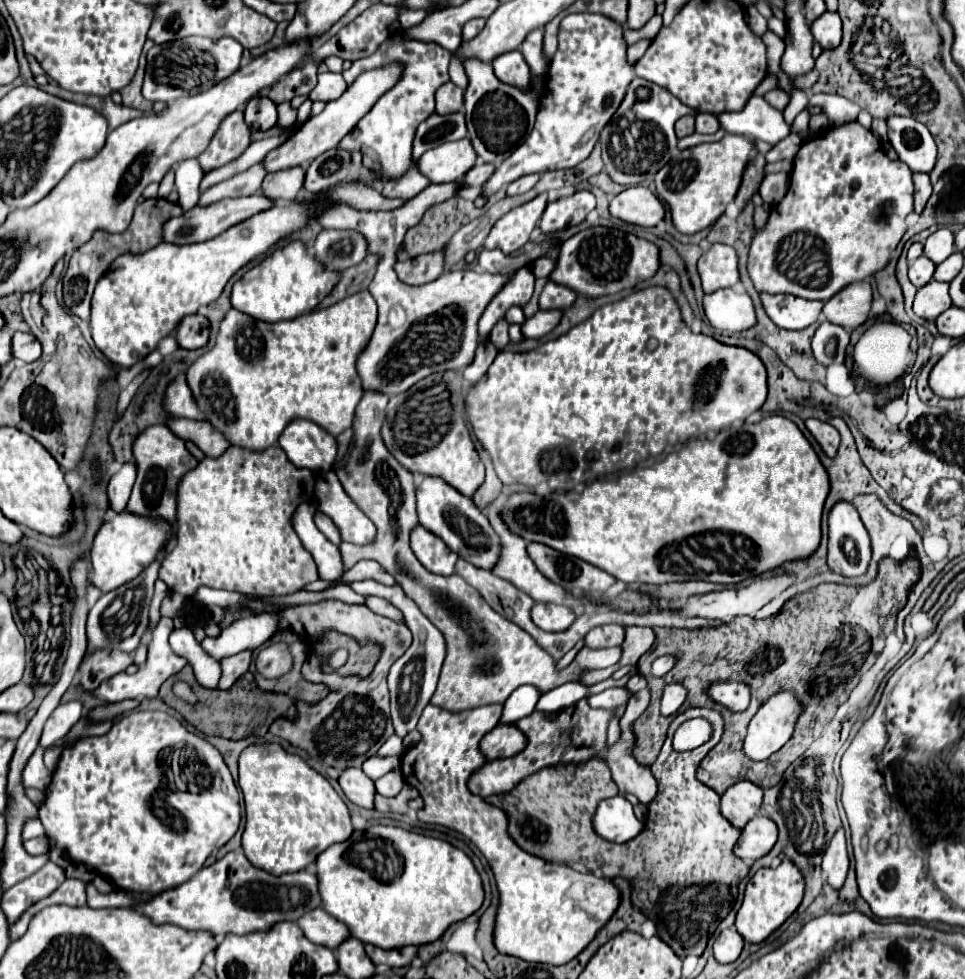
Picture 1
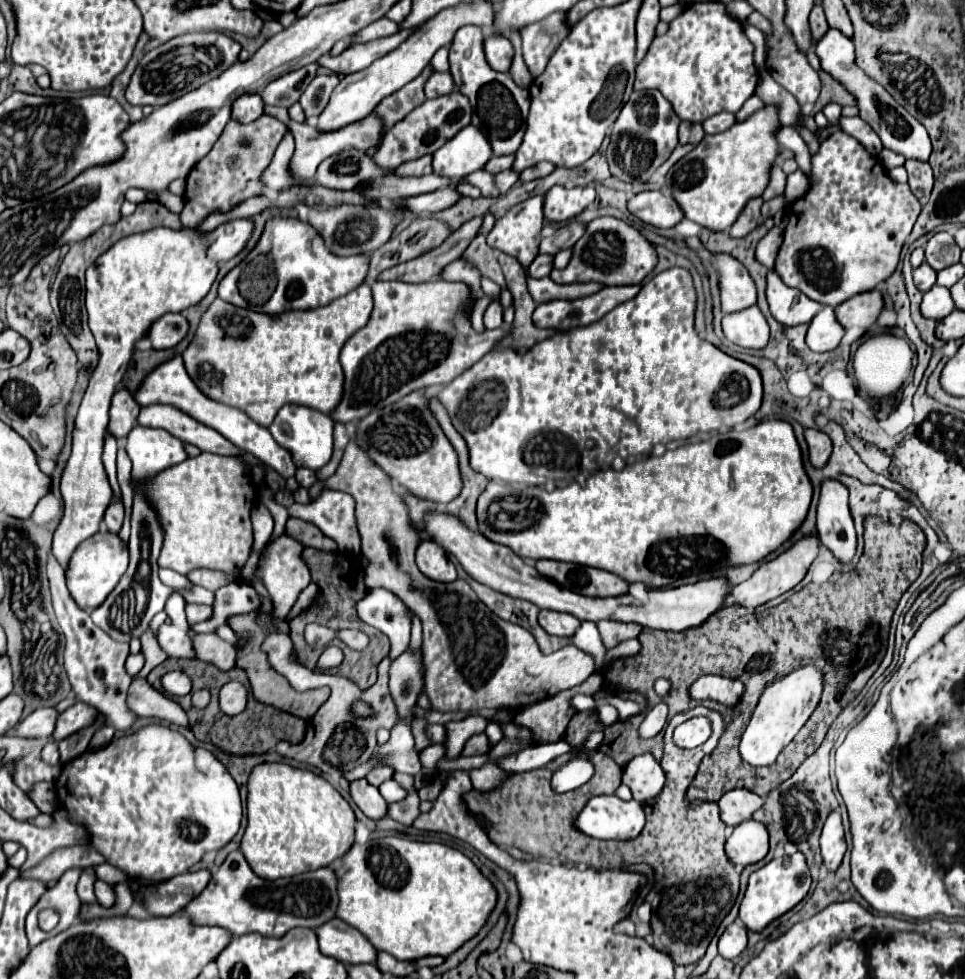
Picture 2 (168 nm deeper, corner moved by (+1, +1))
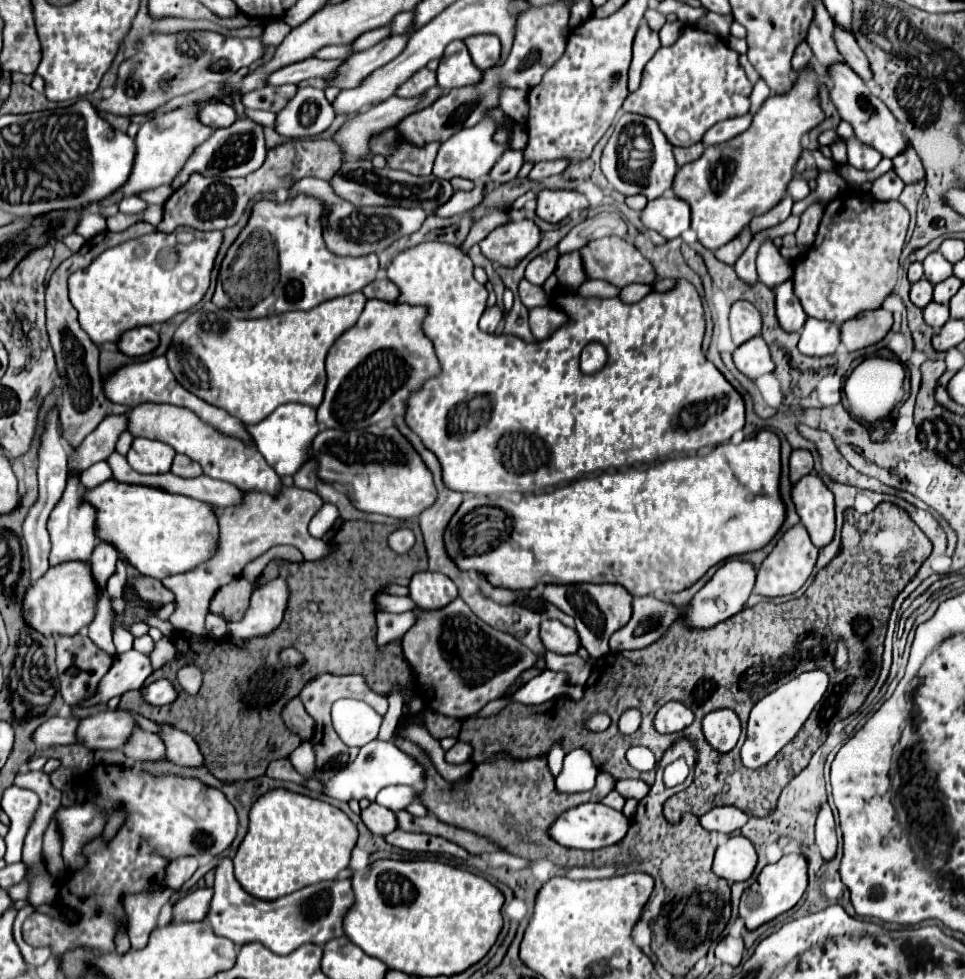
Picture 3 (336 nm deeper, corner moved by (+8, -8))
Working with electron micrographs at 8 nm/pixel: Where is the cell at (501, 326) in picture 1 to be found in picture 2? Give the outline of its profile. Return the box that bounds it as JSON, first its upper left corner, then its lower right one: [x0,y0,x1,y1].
[481,277,501,302]

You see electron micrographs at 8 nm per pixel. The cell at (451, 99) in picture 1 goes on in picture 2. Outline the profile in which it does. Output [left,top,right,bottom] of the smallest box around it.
[423,71,455,99]

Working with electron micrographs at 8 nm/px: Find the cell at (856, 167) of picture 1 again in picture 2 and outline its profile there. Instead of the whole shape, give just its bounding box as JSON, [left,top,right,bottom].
[775,131,921,307]

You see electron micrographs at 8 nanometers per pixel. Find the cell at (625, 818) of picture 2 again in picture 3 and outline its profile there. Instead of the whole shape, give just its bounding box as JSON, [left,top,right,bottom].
[550,804,630,850]

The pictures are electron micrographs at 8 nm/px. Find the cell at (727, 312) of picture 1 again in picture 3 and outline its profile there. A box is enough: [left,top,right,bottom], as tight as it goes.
[732,336,774,378]

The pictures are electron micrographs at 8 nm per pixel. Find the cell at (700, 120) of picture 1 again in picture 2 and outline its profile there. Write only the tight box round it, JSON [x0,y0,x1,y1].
[703,113,737,133]

